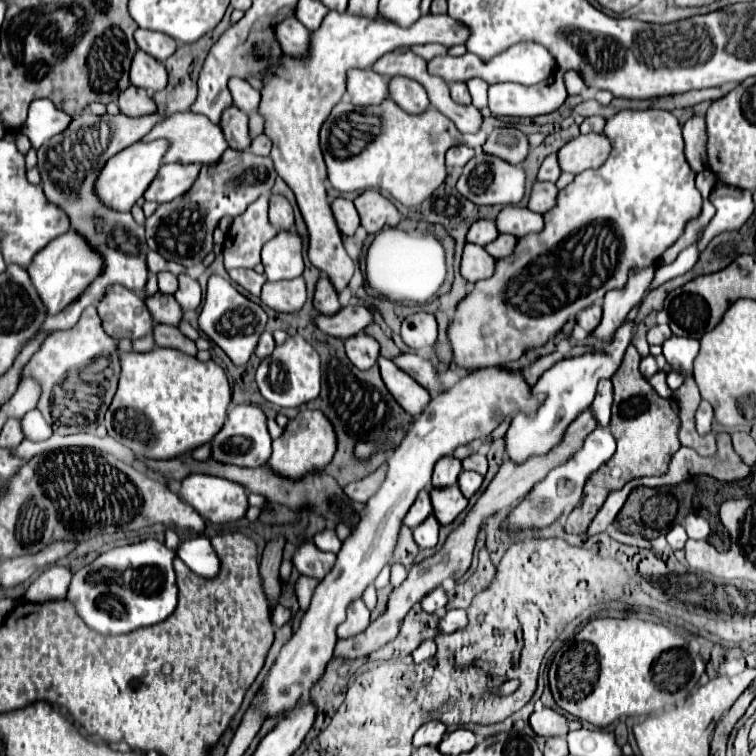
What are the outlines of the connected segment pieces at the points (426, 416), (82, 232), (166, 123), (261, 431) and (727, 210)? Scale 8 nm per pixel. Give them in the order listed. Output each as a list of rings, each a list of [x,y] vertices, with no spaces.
[[[483,368],[461,378],[455,386],[445,390],[445,394],[435,396],[421,412],[421,416],[415,418],[405,438],[387,460],[387,474],[383,484],[379,486],[375,496],[369,498],[357,526],[351,530],[341,550],[337,552],[333,570],[317,586],[299,630],[283,646],[279,658],[269,670],[269,676],[263,682],[265,718],[279,712],[289,712],[297,704],[297,700],[309,694],[311,686],[323,676],[325,666],[335,650],[337,624],[345,620],[349,602],[361,598],[365,588],[391,560],[403,518],[413,506],[417,494],[429,486],[431,472],[437,460],[453,454],[455,448],[469,444],[471,440],[485,440],[503,422],[505,416],[517,414],[519,410],[533,412],[537,408],[537,402],[541,402],[541,396],[531,396],[531,388],[523,382],[521,374],[501,368]]]
[[[81,114],[69,124],[69,128],[65,132],[61,132],[61,134],[57,134],[57,138],[51,138],[49,142],[45,142],[45,146],[41,146],[41,150],[37,152],[41,186],[43,186],[47,200],[51,204],[59,206],[67,214],[71,228],[75,228],[79,232],[79,236],[83,236],[87,240],[87,244],[97,254],[103,256],[103,270],[93,280],[93,284],[89,288],[85,288],[83,294],[75,302],[71,302],[65,310],[61,310],[61,314],[47,318],[39,332],[45,332],[49,336],[53,332],[73,328],[79,322],[83,310],[87,306],[97,306],[105,298],[107,290],[115,284],[121,284],[137,294],[141,294],[145,290],[145,282],[147,282],[145,256],[149,250],[145,246],[145,228],[139,226],[129,212],[119,212],[119,210],[113,210],[107,204],[103,204],[99,200],[99,196],[95,194],[95,182],[99,178],[99,172],[103,170],[103,166],[107,164],[107,160],[111,156],[115,156],[123,148],[139,142],[159,120],[161,120],[159,114],[145,116],[145,118],[129,118],[125,114],[119,114],[119,116]]]
[[[181,112],[181,114],[173,114],[163,118],[143,140],[157,140],[157,138],[167,138],[171,142],[169,154],[165,156],[165,162],[177,162],[177,164],[215,164],[221,160],[223,152],[229,148],[225,134],[221,130],[221,126],[209,122],[209,118],[205,118],[203,114],[195,114],[195,112]]]
[[[239,404],[229,412],[229,418],[221,432],[211,440],[211,458],[221,464],[233,464],[241,468],[263,466],[271,456],[271,436],[267,432],[267,418],[259,406]]]
[[[717,184],[709,200],[717,208],[717,214],[707,224],[703,238],[699,242],[699,250],[703,250],[713,236],[727,232],[727,230],[741,228],[747,222],[747,218],[753,214],[753,200],[751,200],[749,190]]]

